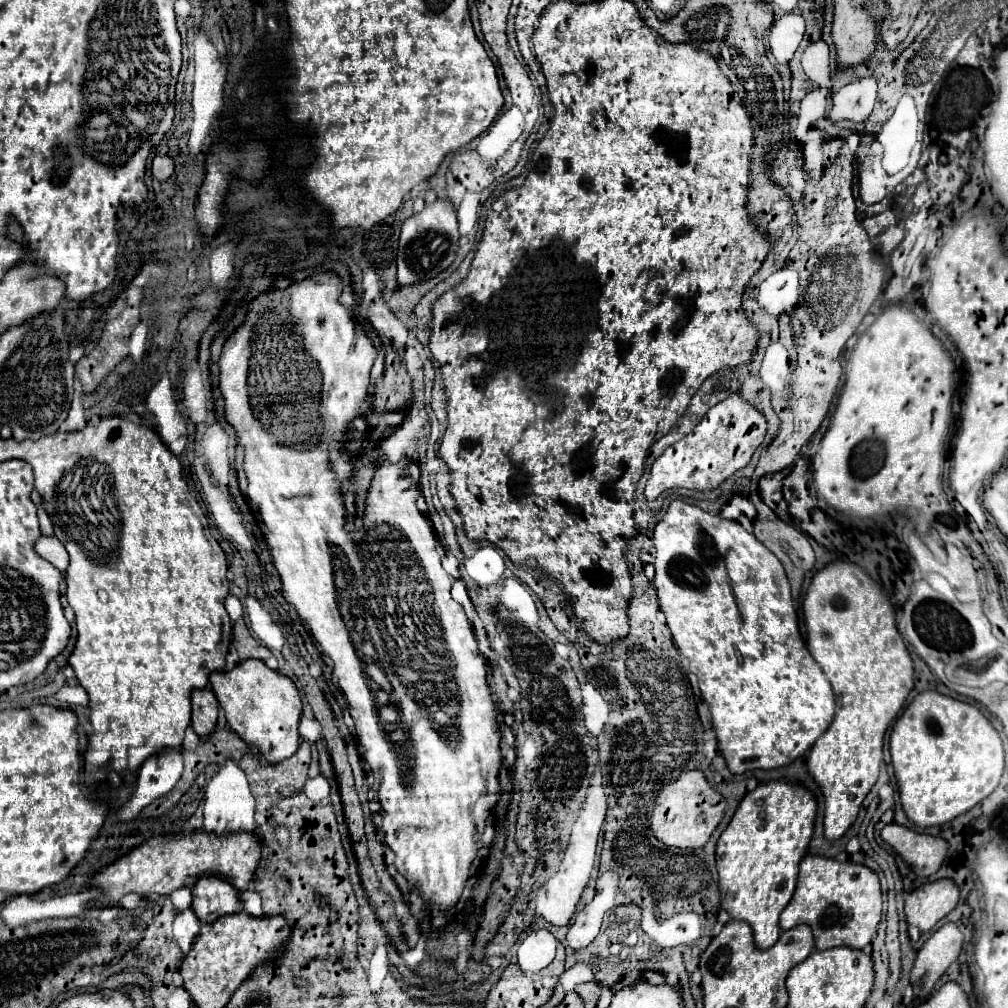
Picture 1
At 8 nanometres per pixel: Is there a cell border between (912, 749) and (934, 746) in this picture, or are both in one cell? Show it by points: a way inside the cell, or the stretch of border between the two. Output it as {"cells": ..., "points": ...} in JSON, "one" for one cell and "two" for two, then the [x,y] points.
{"cells":"one","points":[[922,743]]}

